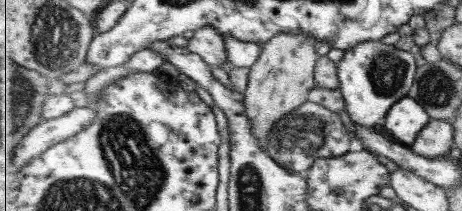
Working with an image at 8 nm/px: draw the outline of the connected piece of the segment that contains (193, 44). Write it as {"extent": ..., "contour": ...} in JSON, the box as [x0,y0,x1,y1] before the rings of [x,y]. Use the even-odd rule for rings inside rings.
{"extent":[186,26,226,67],"contour":[[[207,26],[194,32],[186,48],[200,54],[203,60],[213,67],[224,66],[226,62],[226,40],[215,27]]]}

